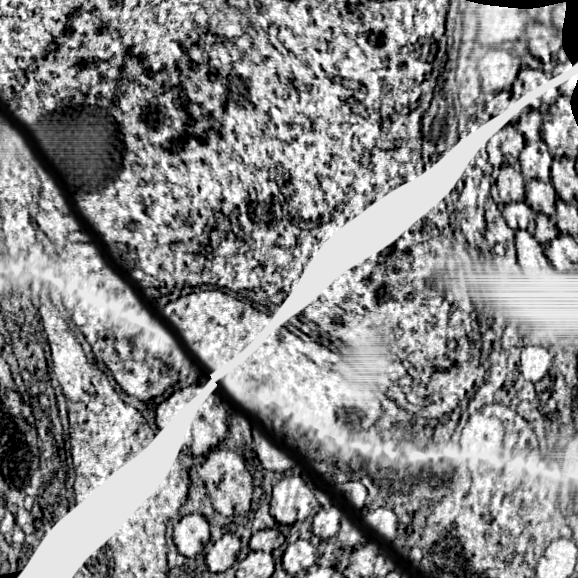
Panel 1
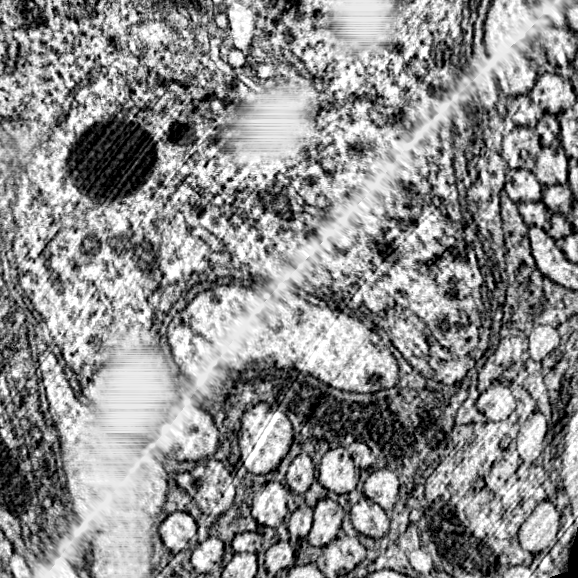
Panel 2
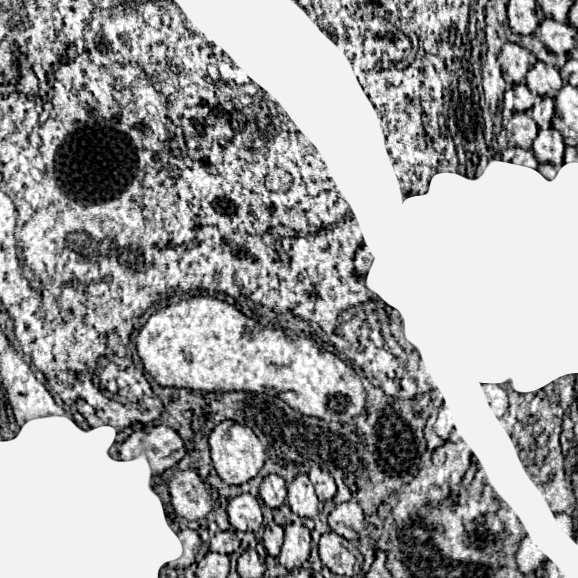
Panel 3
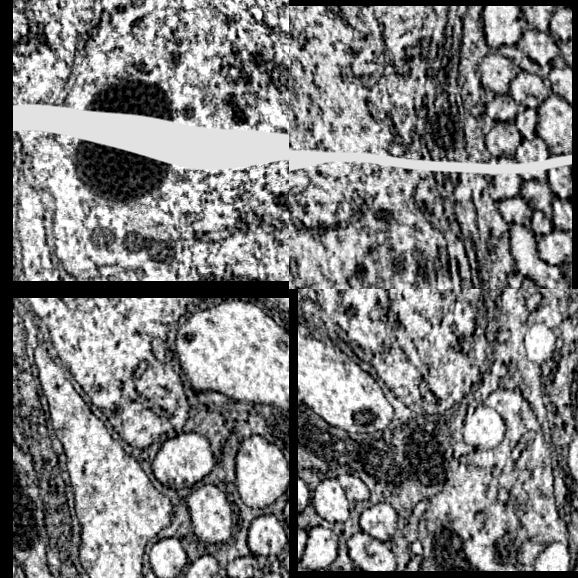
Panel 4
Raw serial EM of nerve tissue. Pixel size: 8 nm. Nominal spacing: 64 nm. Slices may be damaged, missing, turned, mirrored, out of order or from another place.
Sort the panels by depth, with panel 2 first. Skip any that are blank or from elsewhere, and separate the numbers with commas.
2, 1, 4, 3

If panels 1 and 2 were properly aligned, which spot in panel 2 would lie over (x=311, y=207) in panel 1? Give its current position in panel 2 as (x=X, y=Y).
(x=328, y=203)

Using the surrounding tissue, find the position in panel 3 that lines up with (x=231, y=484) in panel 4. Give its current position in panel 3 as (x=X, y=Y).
(x=206, y=464)

